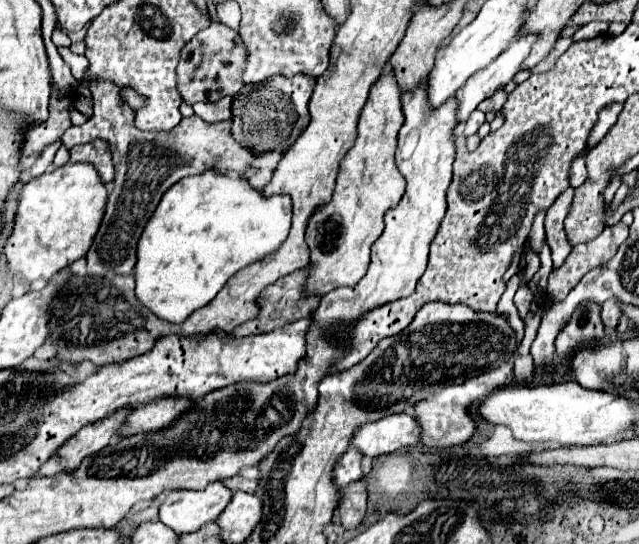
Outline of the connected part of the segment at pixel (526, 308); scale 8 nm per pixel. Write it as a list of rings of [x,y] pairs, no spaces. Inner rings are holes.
[[[518,288],[516,296],[514,296],[514,304],[520,312],[520,318],[526,318],[526,314],[530,312],[530,298],[532,298],[532,294],[528,288]]]

